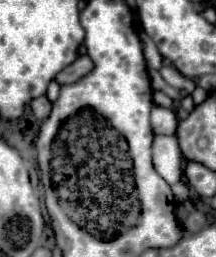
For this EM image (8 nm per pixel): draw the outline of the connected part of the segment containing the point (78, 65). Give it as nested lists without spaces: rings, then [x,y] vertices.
[[[83,55],[83,57],[77,57],[71,65],[67,65],[63,71],[59,71],[57,73],[57,77],[55,77],[55,81],[59,83],[59,85],[63,85],[63,83],[73,83],[73,81],[77,81],[77,79],[81,79],[85,73],[89,73],[93,69],[93,61],[87,57],[87,55]]]

